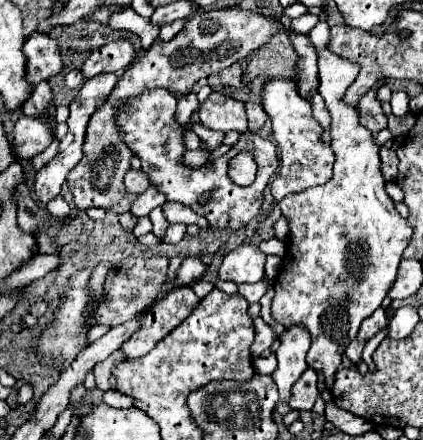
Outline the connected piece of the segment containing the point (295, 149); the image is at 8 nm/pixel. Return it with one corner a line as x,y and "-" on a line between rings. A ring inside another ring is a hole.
275,79
265,85
263,91
263,109
273,123
273,137
281,149
281,167
271,183
271,193
281,201
289,193
299,193
315,185
325,185
333,177
335,153
331,145
321,141
323,127
311,113
311,101
297,93
295,83

